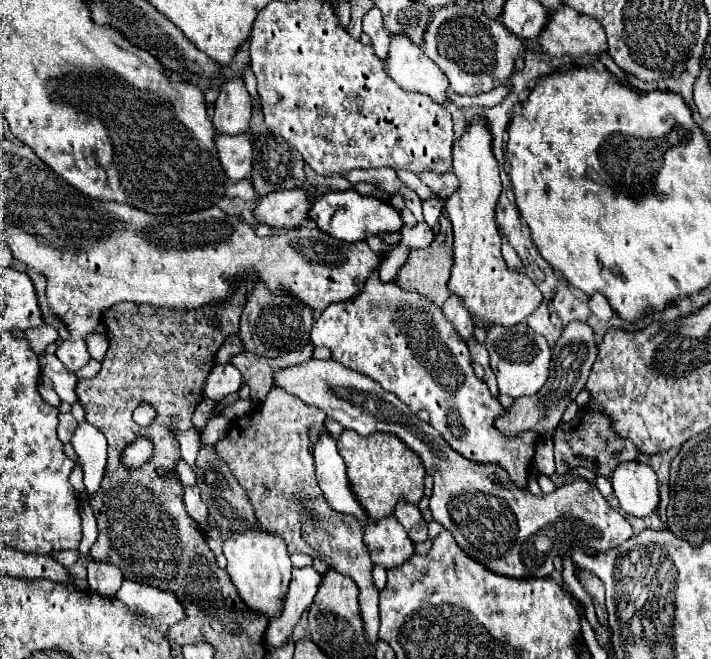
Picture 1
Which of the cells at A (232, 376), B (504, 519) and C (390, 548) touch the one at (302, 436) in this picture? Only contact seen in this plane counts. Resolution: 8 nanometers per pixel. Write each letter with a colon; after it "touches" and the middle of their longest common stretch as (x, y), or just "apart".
A: apart
B: touches (301, 400)
C: touches (366, 547)

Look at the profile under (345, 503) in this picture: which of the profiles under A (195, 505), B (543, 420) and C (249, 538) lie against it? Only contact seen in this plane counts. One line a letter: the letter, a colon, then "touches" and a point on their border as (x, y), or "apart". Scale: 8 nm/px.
A: apart
B: apart
C: apart

